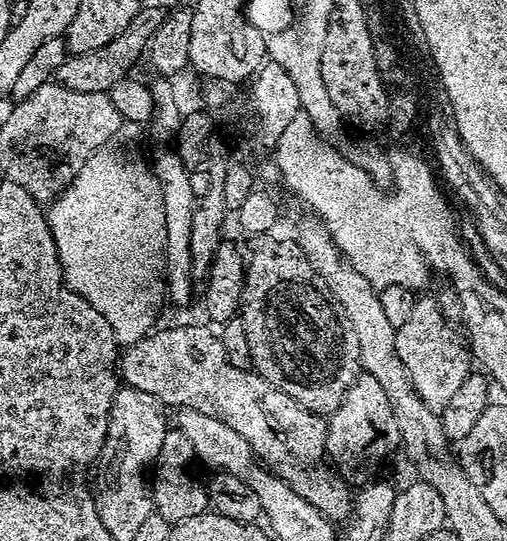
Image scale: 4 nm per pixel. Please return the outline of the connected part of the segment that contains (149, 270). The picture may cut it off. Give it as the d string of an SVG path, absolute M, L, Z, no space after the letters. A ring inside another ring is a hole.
M122 153L94 156L75 182L49 204L48 218L58 245L58 256L66 269L66 282L108 317L123 340L135 341L157 326L162 299L166 297L166 235L158 235L158 231L165 231L165 215L158 215L157 204L162 196L148 185L146 175L142 175L142 171L126 171L126 167L114 171L114 163L122 163ZM122 183L142 183L142 187L129 191L122 189Z

